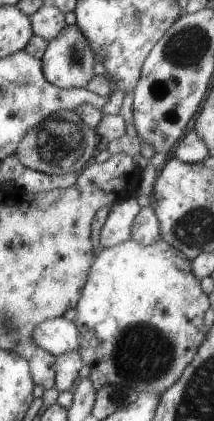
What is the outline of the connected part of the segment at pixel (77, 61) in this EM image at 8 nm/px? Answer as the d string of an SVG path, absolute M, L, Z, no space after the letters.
M75 25L63 27L47 42L40 59L45 79L62 90L83 88L94 76L94 53L88 41Z

